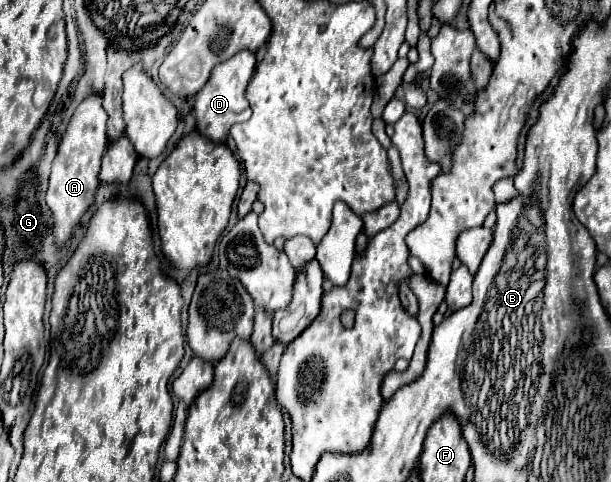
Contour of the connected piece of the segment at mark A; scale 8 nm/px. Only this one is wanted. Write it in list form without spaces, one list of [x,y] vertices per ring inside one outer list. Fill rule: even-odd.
[[[93,94],[91,98],[85,98],[77,110],[73,112],[67,130],[59,142],[57,156],[53,160],[49,188],[47,188],[47,206],[53,212],[55,220],[55,244],[61,248],[73,234],[73,228],[79,224],[81,216],[87,212],[87,208],[95,200],[95,190],[99,186],[99,166],[101,156],[107,148],[109,136],[107,136],[107,114],[101,106],[101,94]]]

